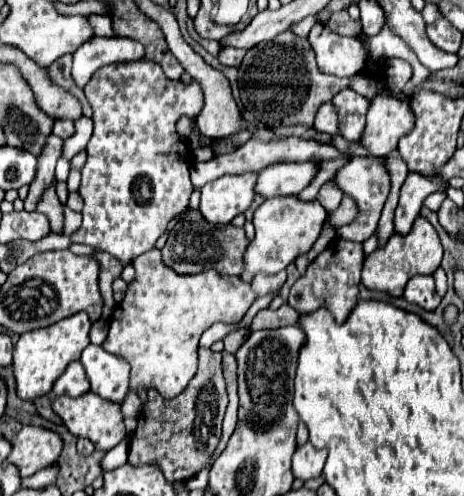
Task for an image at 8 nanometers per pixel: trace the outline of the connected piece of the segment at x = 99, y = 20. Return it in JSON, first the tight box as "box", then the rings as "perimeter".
{"box":[88,15,116,37],"perimeter":[[[90,15],[88,21],[90,21],[90,25],[94,27],[94,31],[96,31],[98,37],[116,37],[116,33],[114,33],[114,29],[112,29],[112,25],[110,25],[110,23],[112,23],[110,17]]]}

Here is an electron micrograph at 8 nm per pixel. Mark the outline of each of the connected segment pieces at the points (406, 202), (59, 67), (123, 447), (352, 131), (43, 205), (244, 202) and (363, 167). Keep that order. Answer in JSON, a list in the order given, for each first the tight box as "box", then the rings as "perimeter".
[{"box":[394,173,446,235],"perimeter":[[[408,173],[408,177],[402,185],[400,203],[398,203],[396,215],[394,215],[394,231],[400,235],[410,233],[424,199],[436,191],[446,191],[446,189],[444,189],[444,185],[436,185],[434,181],[426,179],[420,173]]]},{"box":[48,55,92,113],"perimeter":[[[72,55],[60,57],[56,63],[52,63],[52,65],[48,67],[50,79],[52,79],[56,85],[62,87],[62,89],[66,89],[68,93],[72,93],[74,97],[78,97],[80,103],[82,103],[82,107],[84,107],[84,113],[92,113],[92,107],[88,105],[84,93],[80,91],[80,87],[74,83],[74,79],[72,79],[72,75],[70,75],[70,67],[72,67]]]},{"box":[100,439,128,471],"perimeter":[[[128,439],[120,441],[114,449],[110,449],[110,451],[102,457],[100,467],[102,467],[102,471],[112,471],[112,469],[124,465],[124,463],[126,463],[126,457],[128,457]]]},{"box":[334,89,368,141],"perimeter":[[[342,89],[334,99],[334,107],[340,111],[340,135],[348,141],[360,141],[364,133],[364,117],[368,109],[368,99],[354,93],[352,89]]]},{"box":[38,187,64,235],"perimeter":[[[54,187],[52,189],[46,189],[44,197],[38,203],[38,211],[48,217],[52,233],[58,233],[60,235],[62,229],[64,229],[64,209],[62,209],[62,203],[58,201],[58,197],[56,197]]]},{"box":[200,173,256,225],"perimeter":[[[256,173],[224,175],[200,191],[200,213],[208,223],[226,225],[244,213],[254,199]]]},{"box":[334,157,390,243],"perimeter":[[[354,157],[348,165],[344,165],[336,177],[334,177],[334,183],[336,187],[354,199],[356,207],[358,207],[358,215],[352,223],[340,227],[336,231],[336,237],[340,239],[346,239],[346,241],[356,241],[356,243],[364,243],[368,237],[374,235],[376,231],[376,225],[378,225],[378,219],[380,219],[380,213],[382,213],[382,207],[386,203],[386,197],[390,193],[390,175],[384,167],[384,161],[378,159],[378,157]]]}]

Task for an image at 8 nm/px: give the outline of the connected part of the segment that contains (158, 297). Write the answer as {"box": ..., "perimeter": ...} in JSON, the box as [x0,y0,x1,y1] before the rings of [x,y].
{"box":[102,249,258,417],"perimeter":[[[152,249],[152,251],[136,257],[132,261],[132,265],[136,269],[136,281],[130,283],[124,301],[114,309],[108,339],[102,345],[108,353],[116,353],[118,357],[124,357],[130,363],[130,395],[122,405],[124,417],[138,417],[138,413],[142,409],[142,403],[134,391],[136,385],[144,385],[146,389],[154,387],[164,399],[172,399],[172,397],[180,395],[186,389],[186,385],[190,383],[190,379],[196,375],[196,367],[198,367],[196,349],[198,349],[200,335],[214,323],[232,325],[232,323],[242,321],[242,317],[246,315],[250,305],[258,297],[252,291],[250,283],[240,281],[240,277],[222,275],[214,269],[202,271],[198,275],[176,275],[172,269],[162,265],[158,249]]]}

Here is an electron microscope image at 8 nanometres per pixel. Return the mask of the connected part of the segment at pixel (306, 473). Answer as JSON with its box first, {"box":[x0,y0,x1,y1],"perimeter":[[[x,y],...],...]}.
{"box":[292,443,326,479],"perimeter":[[[304,443],[296,449],[294,459],[292,459],[292,471],[294,477],[298,479],[314,479],[322,475],[324,469],[324,461],[326,461],[326,453],[318,451],[312,443]]]}

